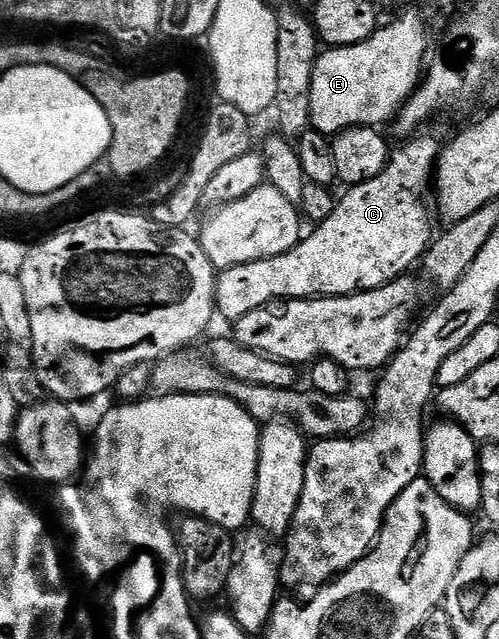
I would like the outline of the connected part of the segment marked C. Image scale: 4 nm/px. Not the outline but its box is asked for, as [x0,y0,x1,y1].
[214,133,440,321]

